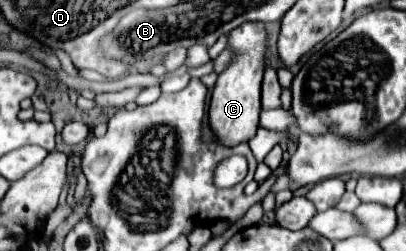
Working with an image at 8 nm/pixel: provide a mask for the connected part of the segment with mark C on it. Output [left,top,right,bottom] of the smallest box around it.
[209,23,267,145]

